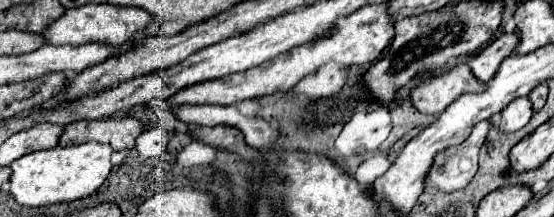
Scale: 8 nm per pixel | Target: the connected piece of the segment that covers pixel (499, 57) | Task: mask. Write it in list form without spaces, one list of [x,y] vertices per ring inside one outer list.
[[[501,34],[499,38],[495,38],[487,48],[483,48],[477,56],[469,58],[467,64],[473,72],[473,76],[477,80],[481,80],[483,84],[487,80],[491,80],[491,76],[497,72],[499,64],[513,54],[513,48],[515,48],[515,42],[517,42],[517,34]]]

